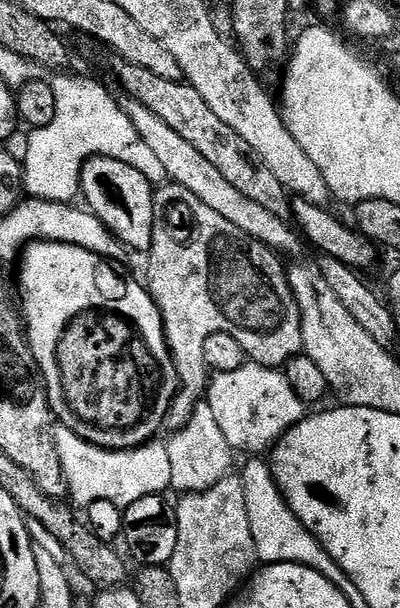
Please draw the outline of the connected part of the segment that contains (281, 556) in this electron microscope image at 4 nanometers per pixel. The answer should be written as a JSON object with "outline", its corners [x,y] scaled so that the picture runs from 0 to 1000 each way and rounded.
{"outline":[[[630,755],[613,765],[610,775],[598,776],[598,783],[615,811],[615,844],[625,844],[625,877],[635,877],[643,921],[660,929],[743,926],[773,933],[805,942],[805,949],[823,952],[845,970],[878,974],[883,962],[875,949],[865,949],[865,942],[830,921],[825,910],[805,903],[805,896],[765,870],[765,863],[745,857],[685,791],[678,766],[663,757],[658,762],[650,755]]]}

